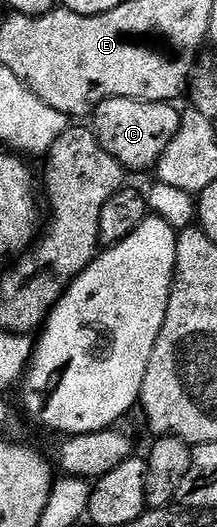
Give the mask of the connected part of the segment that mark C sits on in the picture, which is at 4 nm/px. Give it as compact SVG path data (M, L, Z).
M109 98L105 102L101 102L95 107L93 113L93 131L95 137L99 139L99 144L109 154L113 154L113 158L117 158L117 162L122 164L124 169L135 172L143 172L146 168L154 169L159 163L159 159L165 154L165 150L169 146L169 142L173 142L173 138L179 133L179 121L181 119L180 109L175 109L174 103L170 104L154 104L153 102L145 102L144 100L130 100L129 98Z

